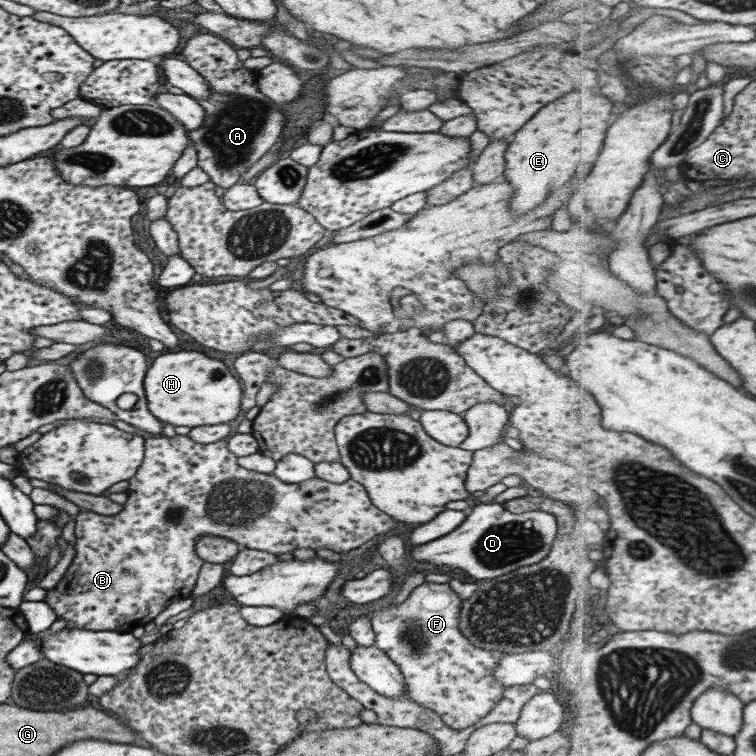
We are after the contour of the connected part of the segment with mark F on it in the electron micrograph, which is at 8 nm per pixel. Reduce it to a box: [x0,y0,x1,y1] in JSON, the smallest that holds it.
[369,582,506,729]

